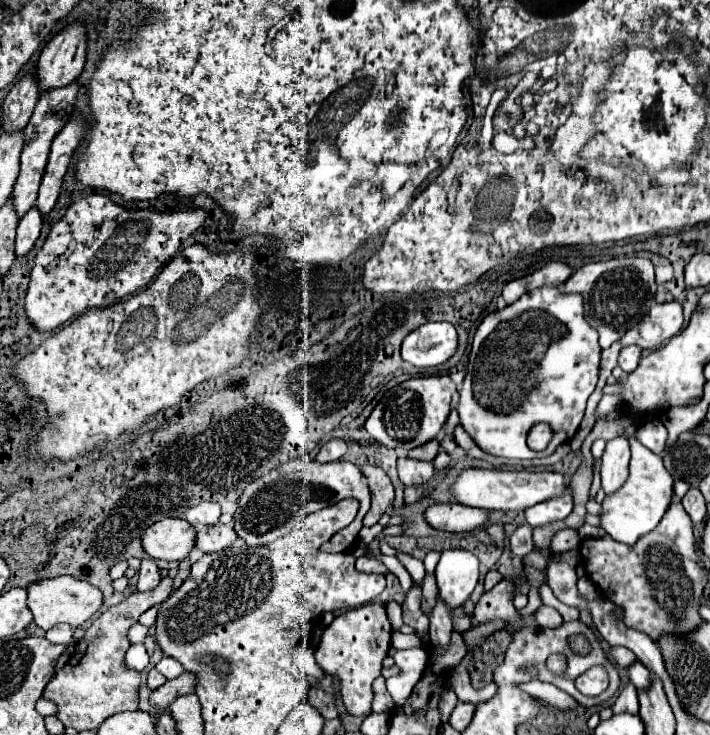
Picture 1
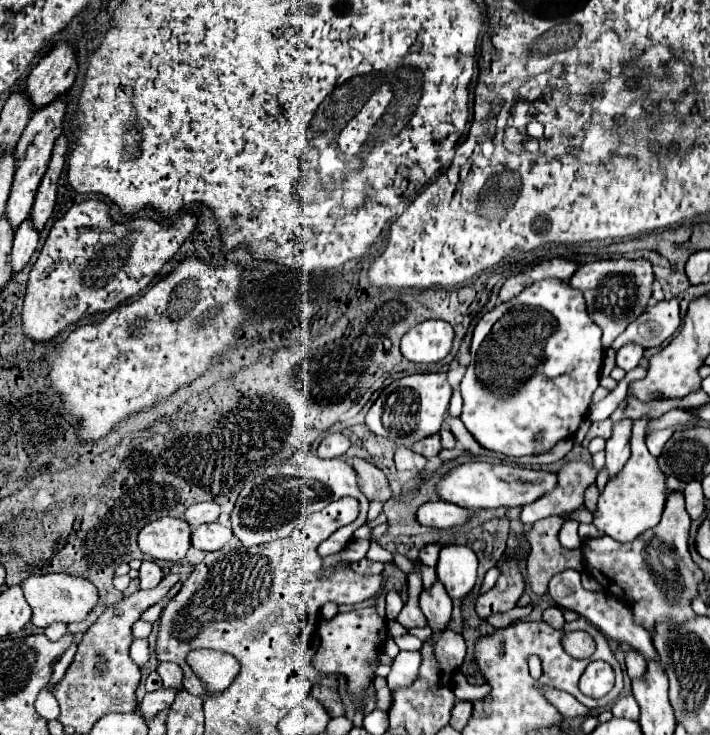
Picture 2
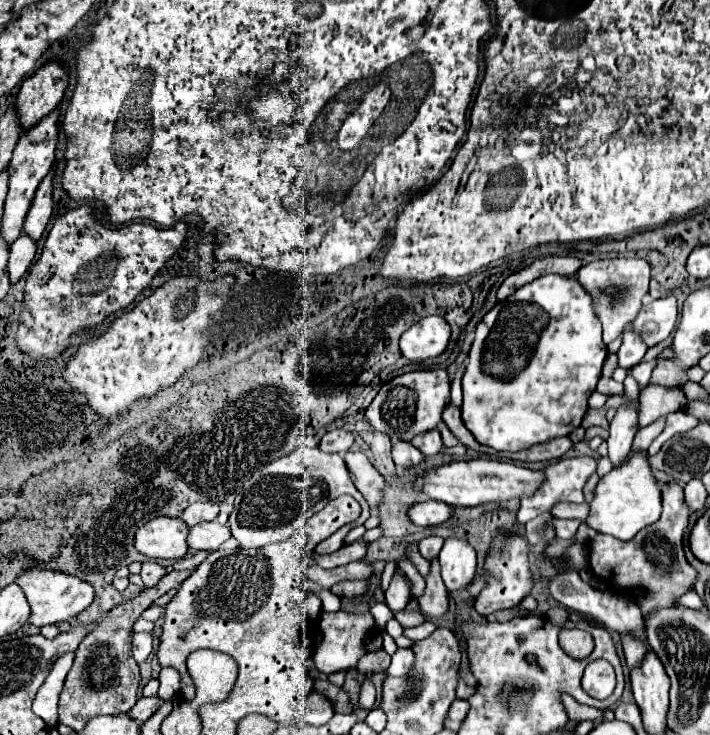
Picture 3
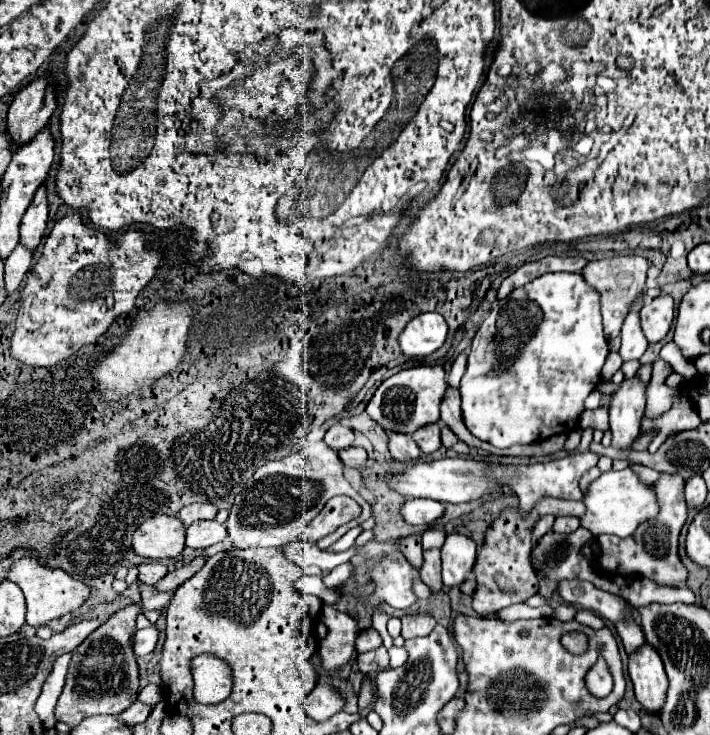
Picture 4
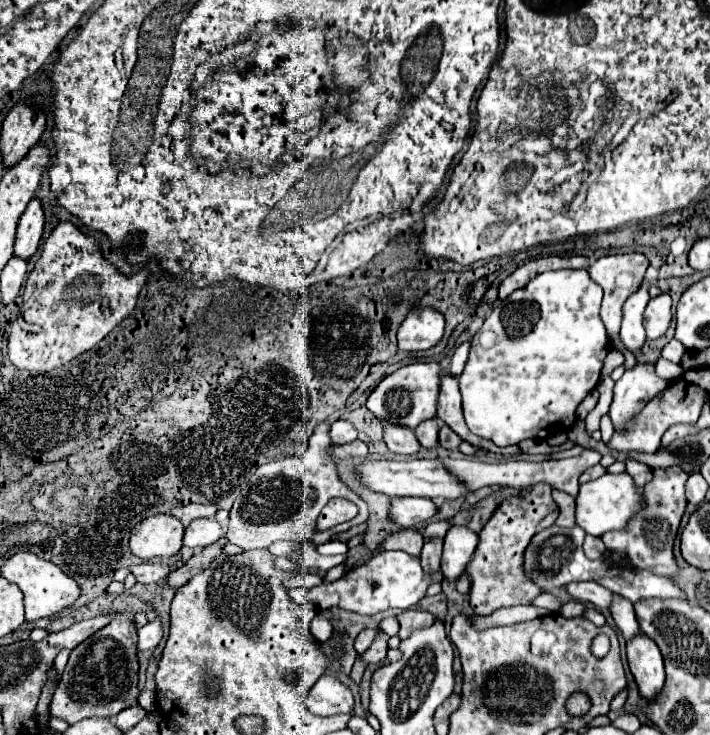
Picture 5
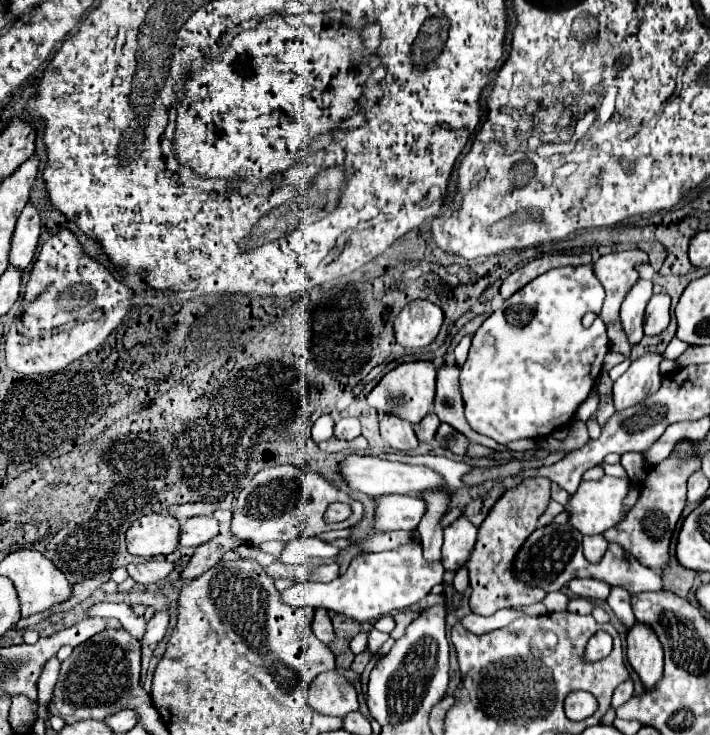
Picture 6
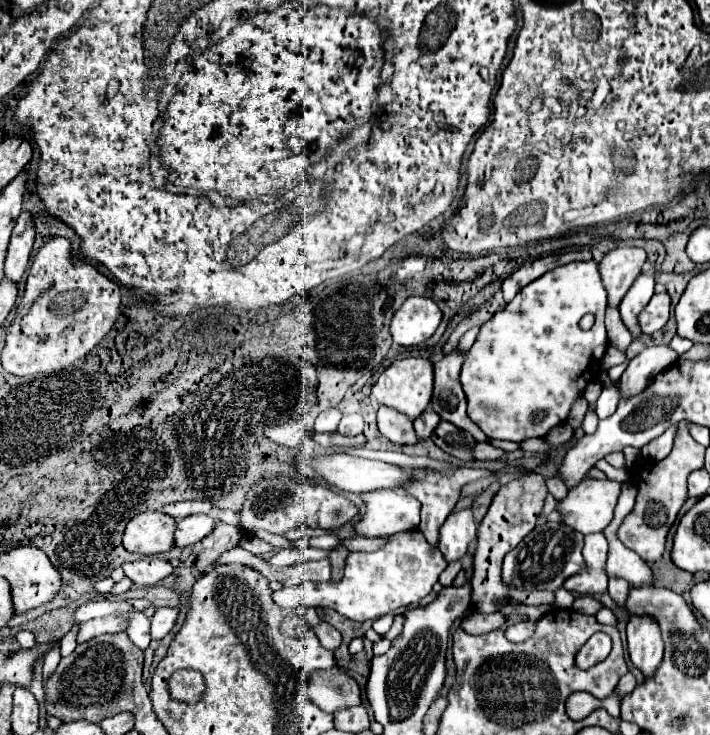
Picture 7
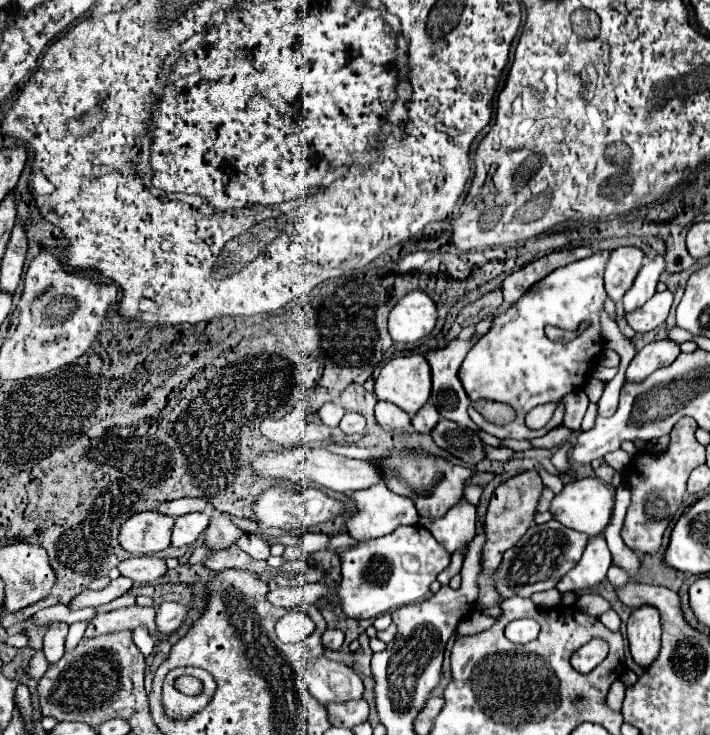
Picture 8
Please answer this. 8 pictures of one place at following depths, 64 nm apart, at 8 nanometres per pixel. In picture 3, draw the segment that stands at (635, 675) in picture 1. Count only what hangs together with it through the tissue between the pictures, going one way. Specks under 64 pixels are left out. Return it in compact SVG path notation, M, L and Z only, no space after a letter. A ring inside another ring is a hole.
M620 634L620 638L622 638L622 648L624 648L626 664L628 664L628 668L634 668L644 658L646 644L640 638L636 638L634 634Z

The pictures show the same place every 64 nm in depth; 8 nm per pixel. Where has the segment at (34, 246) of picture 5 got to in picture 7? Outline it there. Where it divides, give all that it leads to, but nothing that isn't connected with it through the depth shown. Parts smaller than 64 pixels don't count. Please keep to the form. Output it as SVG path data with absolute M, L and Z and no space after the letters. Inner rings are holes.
M22 212L16 220L12 238L10 238L10 246L8 246L8 254L6 254L6 262L4 262L4 274L10 282L20 282L22 274L28 266L28 258L30 258L30 250L34 244L34 220L28 212Z

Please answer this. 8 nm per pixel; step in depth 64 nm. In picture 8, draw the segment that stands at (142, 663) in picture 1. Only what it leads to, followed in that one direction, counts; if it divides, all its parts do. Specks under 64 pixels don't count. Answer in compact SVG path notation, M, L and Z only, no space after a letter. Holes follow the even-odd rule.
M164 602L162 606L158 606L156 624L158 624L160 632L168 634L168 632L178 630L184 624L184 620L186 620L188 610L190 610L188 606L178 604L178 602Z

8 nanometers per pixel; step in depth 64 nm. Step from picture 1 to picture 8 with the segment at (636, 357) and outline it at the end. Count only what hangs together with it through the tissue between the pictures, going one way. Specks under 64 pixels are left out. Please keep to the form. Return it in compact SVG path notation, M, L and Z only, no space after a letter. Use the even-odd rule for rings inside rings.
M656 254L652 260L644 262L644 266L640 268L632 288L626 292L624 296L624 310L632 312L636 308L640 308L646 300L650 300L650 296L656 292L656 284L660 274L664 272L664 256Z

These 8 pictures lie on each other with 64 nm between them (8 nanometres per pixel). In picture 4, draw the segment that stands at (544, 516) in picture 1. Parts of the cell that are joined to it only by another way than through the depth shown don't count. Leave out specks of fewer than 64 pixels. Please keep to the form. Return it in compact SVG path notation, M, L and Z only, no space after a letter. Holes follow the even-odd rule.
M584 452L584 454L572 454L572 456L566 456L560 460L548 460L548 462L528 464L528 466L526 464L500 464L500 466L492 466L488 472L502 486L508 484L510 490L514 490L518 494L522 512L528 512L538 500L542 500L542 496L554 496L554 498L564 498L564 500L580 500L582 490L578 486L578 480L586 470L596 466L596 462L598 462L598 454Z

